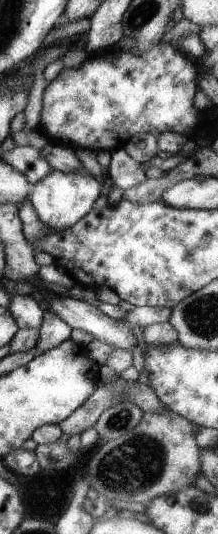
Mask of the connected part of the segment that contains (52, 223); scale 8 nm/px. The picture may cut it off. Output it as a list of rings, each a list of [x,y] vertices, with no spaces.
[[[50,169],[40,180],[37,180],[31,188],[27,200],[32,205],[38,220],[45,226],[45,231],[61,231],[72,226],[79,218],[82,218],[94,204],[103,188],[94,176],[86,169],[78,169],[73,173],[63,173]]]

